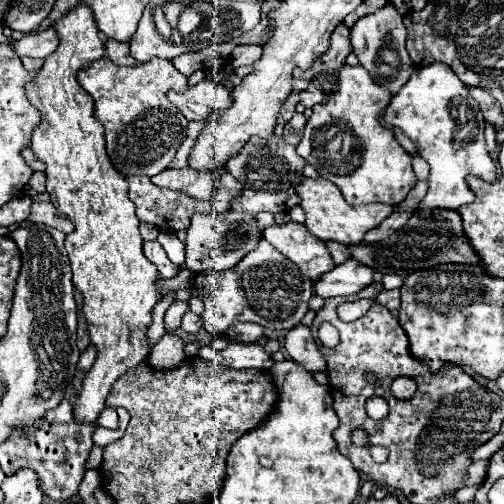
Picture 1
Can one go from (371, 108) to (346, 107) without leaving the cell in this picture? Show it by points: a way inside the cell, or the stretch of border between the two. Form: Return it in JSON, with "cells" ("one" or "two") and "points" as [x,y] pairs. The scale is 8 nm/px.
{"cells":"one","points":[[358,107]]}

